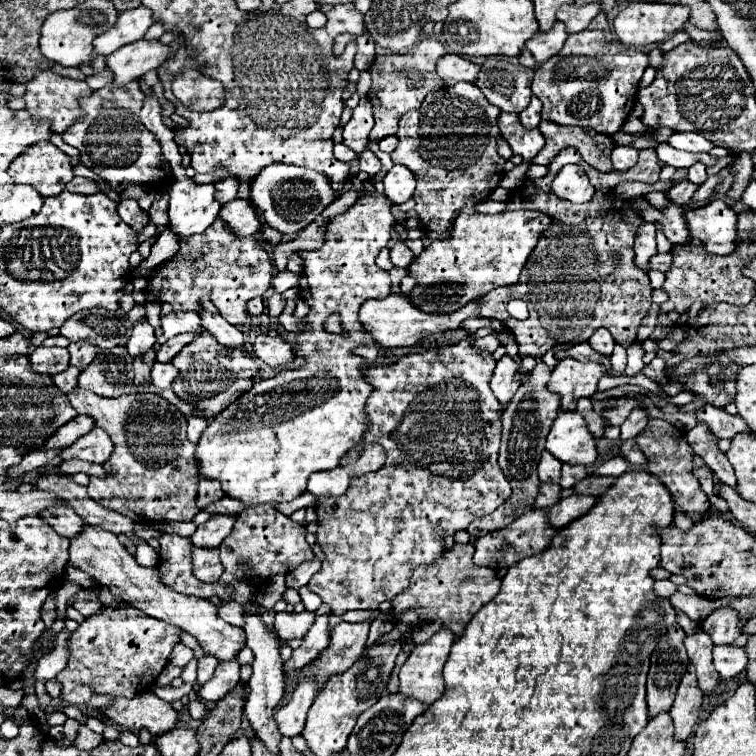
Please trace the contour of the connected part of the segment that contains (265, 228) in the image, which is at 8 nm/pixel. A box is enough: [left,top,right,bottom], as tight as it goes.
[260,217,282,244]

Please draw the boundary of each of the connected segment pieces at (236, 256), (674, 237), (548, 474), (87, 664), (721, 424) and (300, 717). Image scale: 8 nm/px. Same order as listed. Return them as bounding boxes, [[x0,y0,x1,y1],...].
[[149,218,273,326],[635,198,691,246],[539,450,561,482],[57,600,181,706],[695,404,749,438],[275,678,319,738]]

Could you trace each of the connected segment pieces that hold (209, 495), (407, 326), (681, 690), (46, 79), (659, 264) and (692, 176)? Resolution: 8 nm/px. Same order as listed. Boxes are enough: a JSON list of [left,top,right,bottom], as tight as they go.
[[197,478,223,510],[359,294,481,348],[669,664,703,740],[25,70,93,132],[651,252,673,272],[689,162,707,186]]

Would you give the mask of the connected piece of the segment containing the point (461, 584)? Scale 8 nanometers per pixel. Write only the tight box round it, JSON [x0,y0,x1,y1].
[391,544,501,636]

